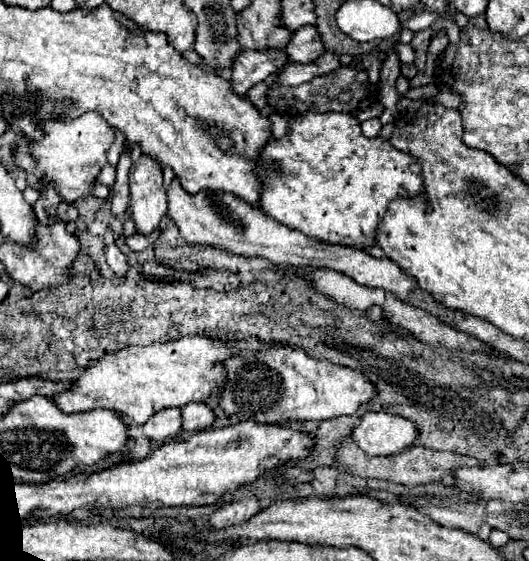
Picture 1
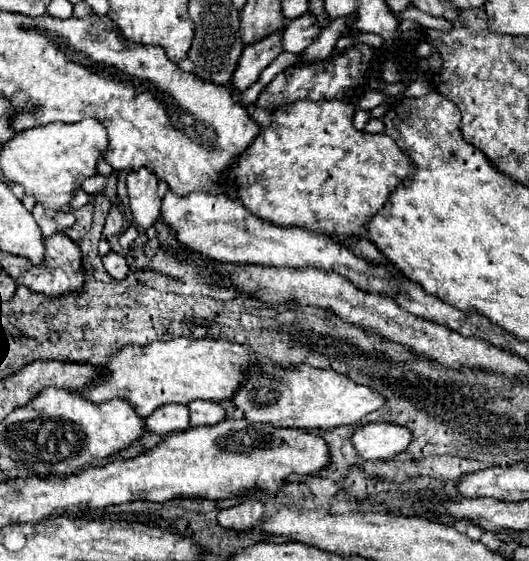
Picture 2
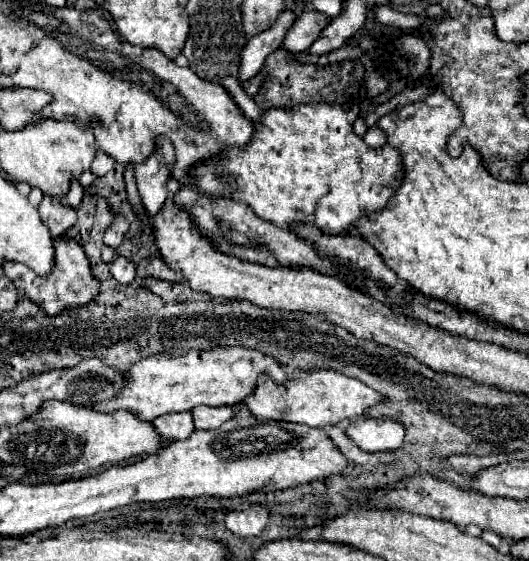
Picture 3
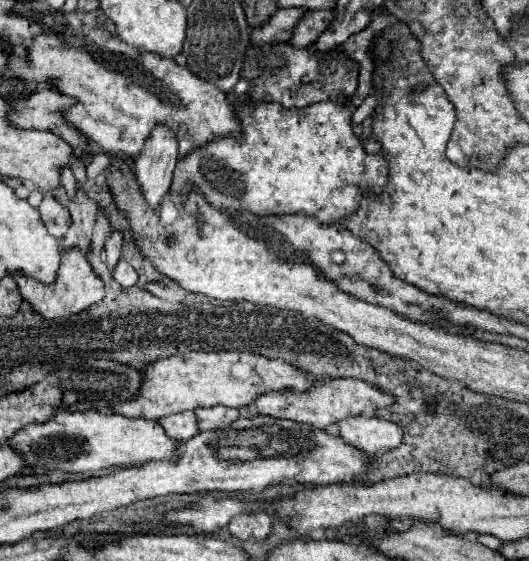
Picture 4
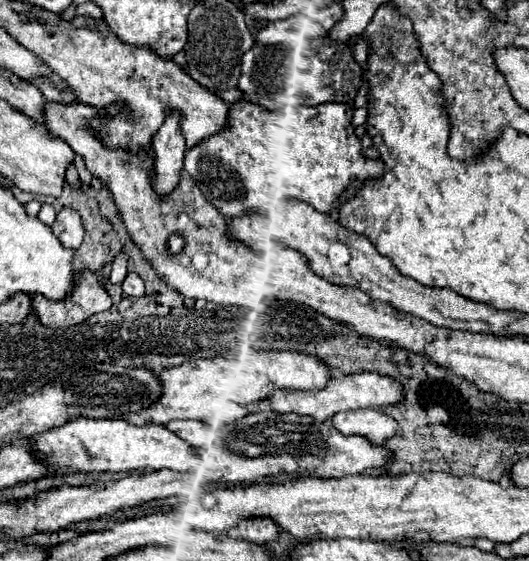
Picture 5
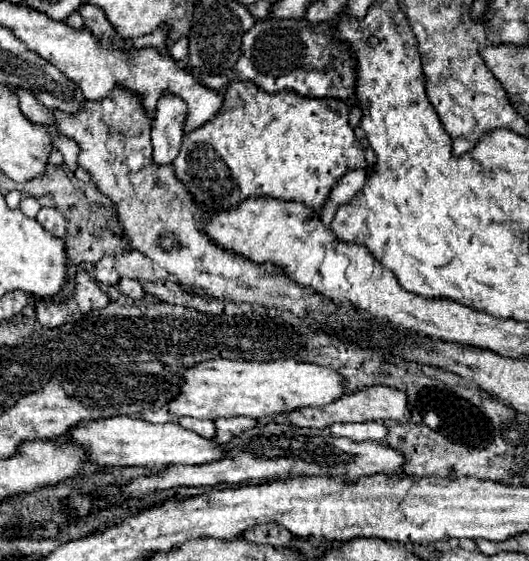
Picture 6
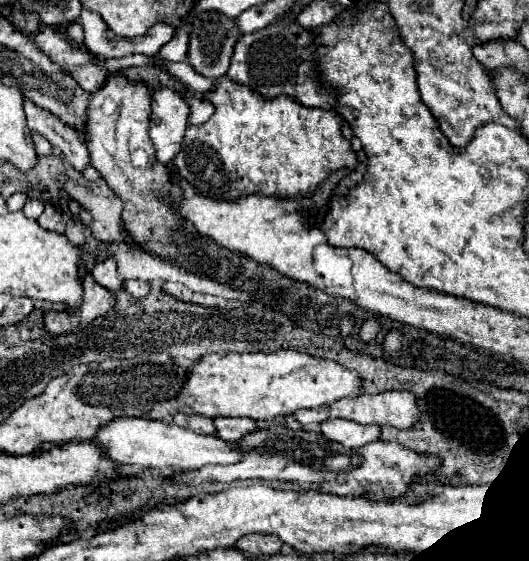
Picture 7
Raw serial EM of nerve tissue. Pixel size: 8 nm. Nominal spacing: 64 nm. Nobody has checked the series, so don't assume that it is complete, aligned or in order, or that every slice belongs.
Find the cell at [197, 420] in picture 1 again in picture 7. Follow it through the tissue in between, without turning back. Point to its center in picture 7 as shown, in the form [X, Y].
[231, 429]

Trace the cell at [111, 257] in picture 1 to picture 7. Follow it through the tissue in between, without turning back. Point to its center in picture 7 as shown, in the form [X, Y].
[138, 289]

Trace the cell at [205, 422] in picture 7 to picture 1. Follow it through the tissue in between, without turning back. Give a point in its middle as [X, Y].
[164, 425]

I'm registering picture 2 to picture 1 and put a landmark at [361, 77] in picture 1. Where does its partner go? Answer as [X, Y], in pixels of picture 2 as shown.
[353, 66]

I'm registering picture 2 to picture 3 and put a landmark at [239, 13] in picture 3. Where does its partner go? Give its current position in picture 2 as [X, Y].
[241, 14]

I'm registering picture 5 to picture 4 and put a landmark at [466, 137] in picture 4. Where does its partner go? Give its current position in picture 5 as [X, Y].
[467, 132]

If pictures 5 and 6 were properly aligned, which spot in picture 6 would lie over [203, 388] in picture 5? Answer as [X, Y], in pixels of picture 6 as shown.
[209, 387]

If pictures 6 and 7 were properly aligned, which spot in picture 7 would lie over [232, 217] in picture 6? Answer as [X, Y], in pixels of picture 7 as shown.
[233, 214]

